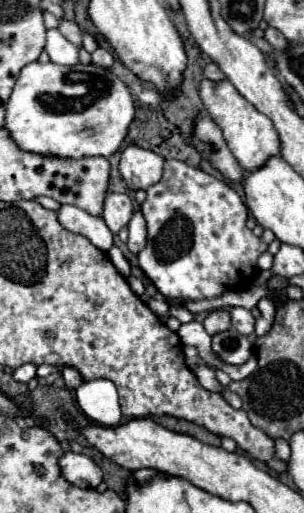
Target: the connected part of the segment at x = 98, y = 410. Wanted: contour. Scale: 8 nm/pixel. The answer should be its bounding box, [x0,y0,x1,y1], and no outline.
[77,379,121,427]

